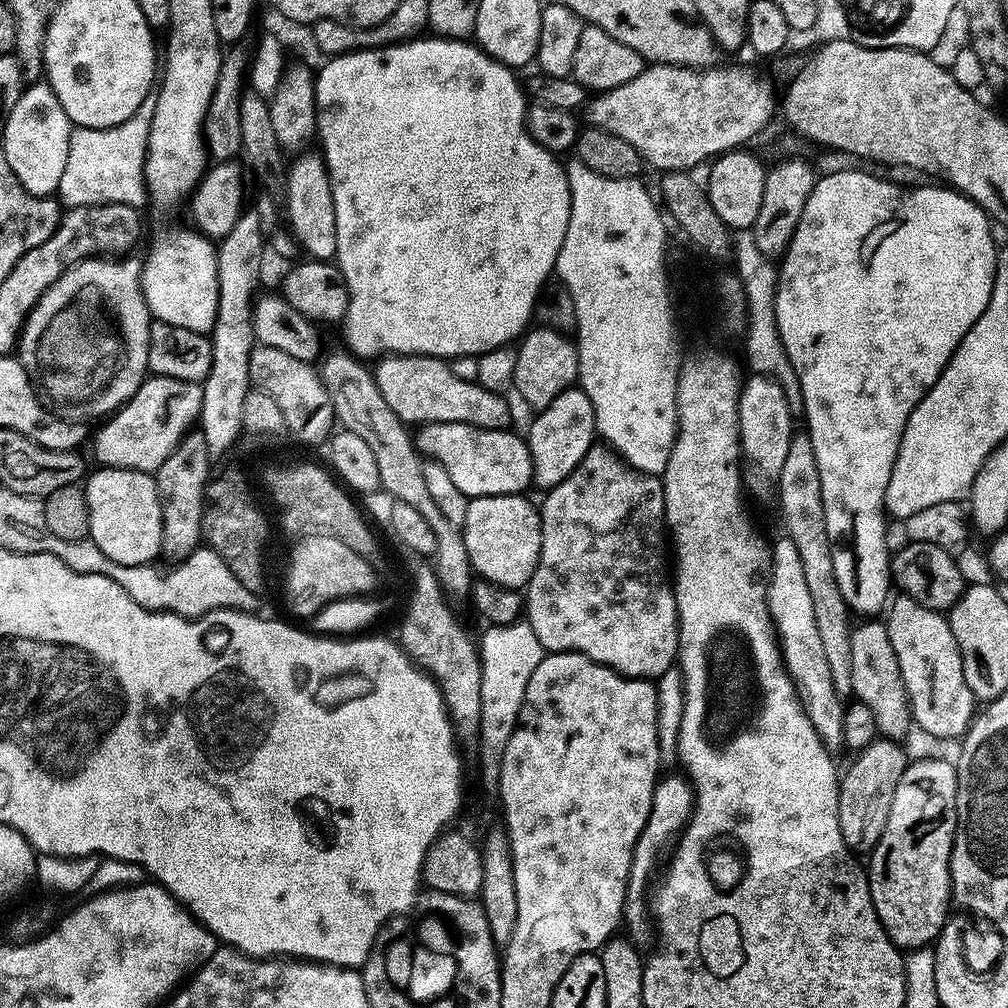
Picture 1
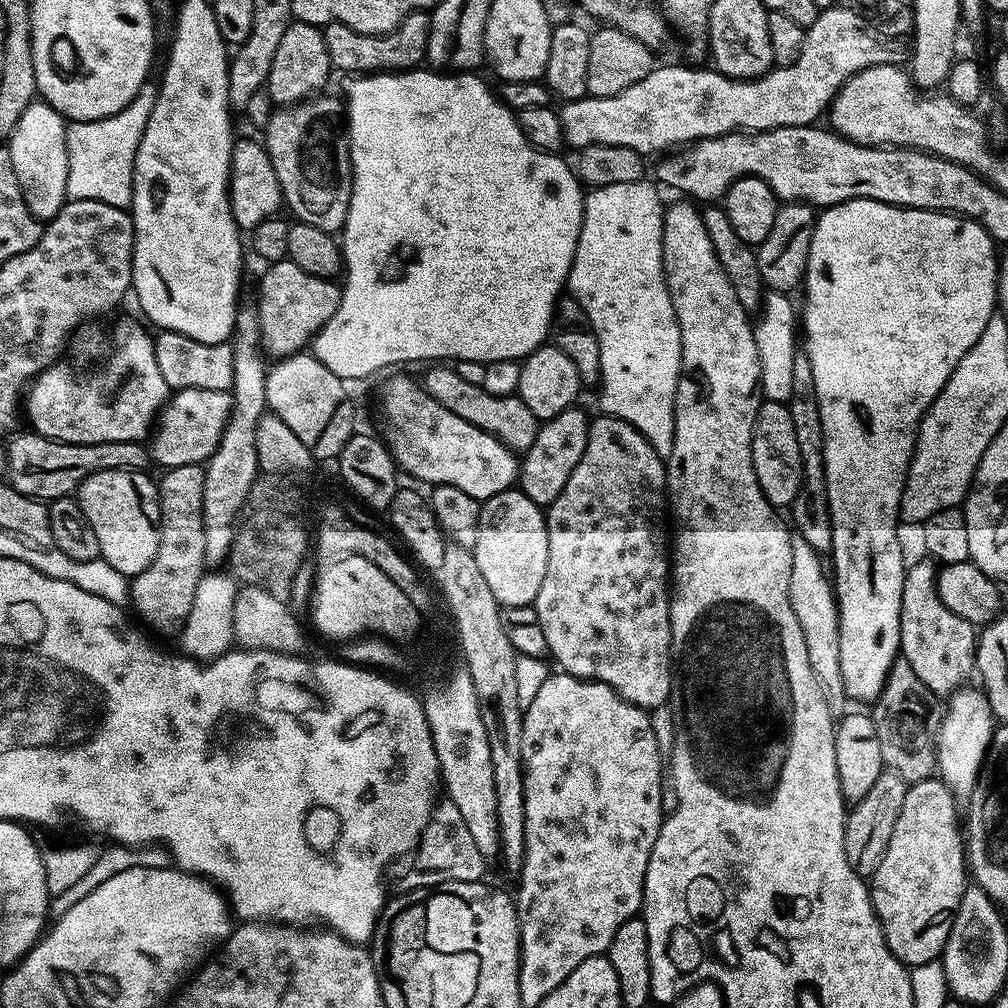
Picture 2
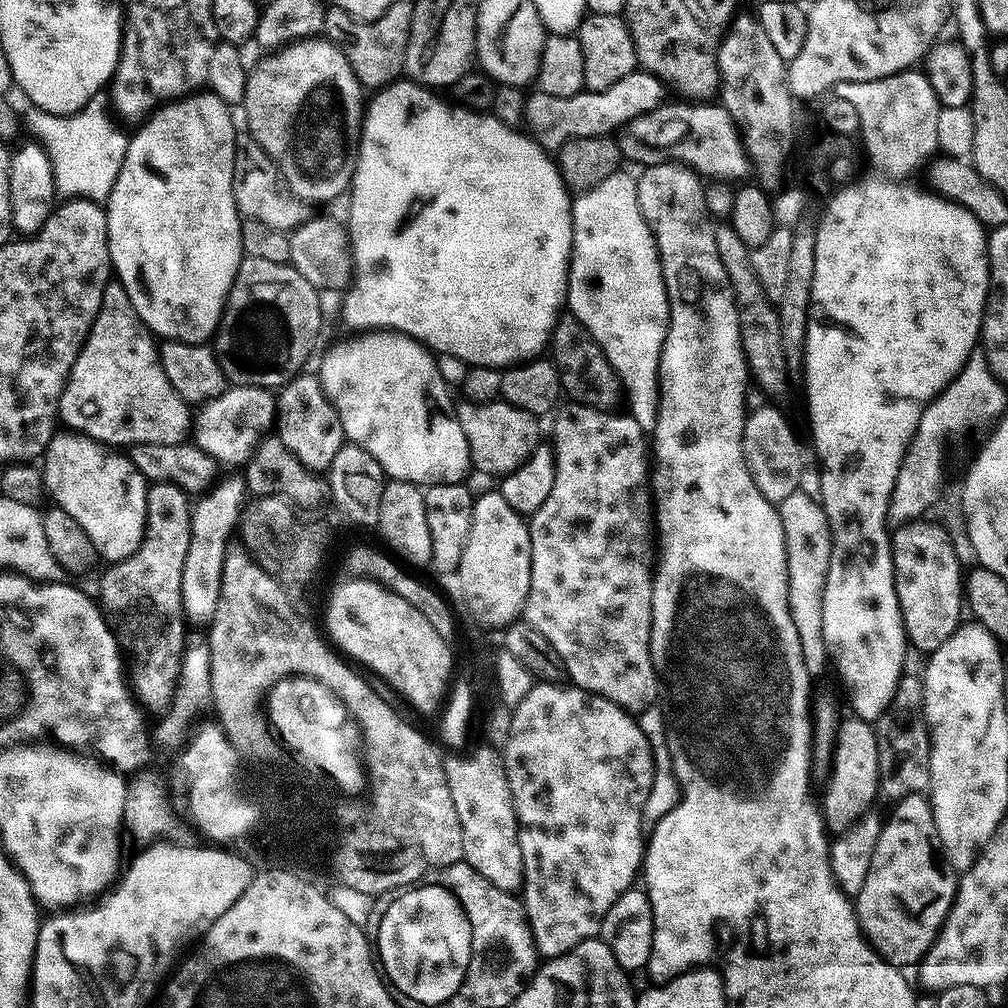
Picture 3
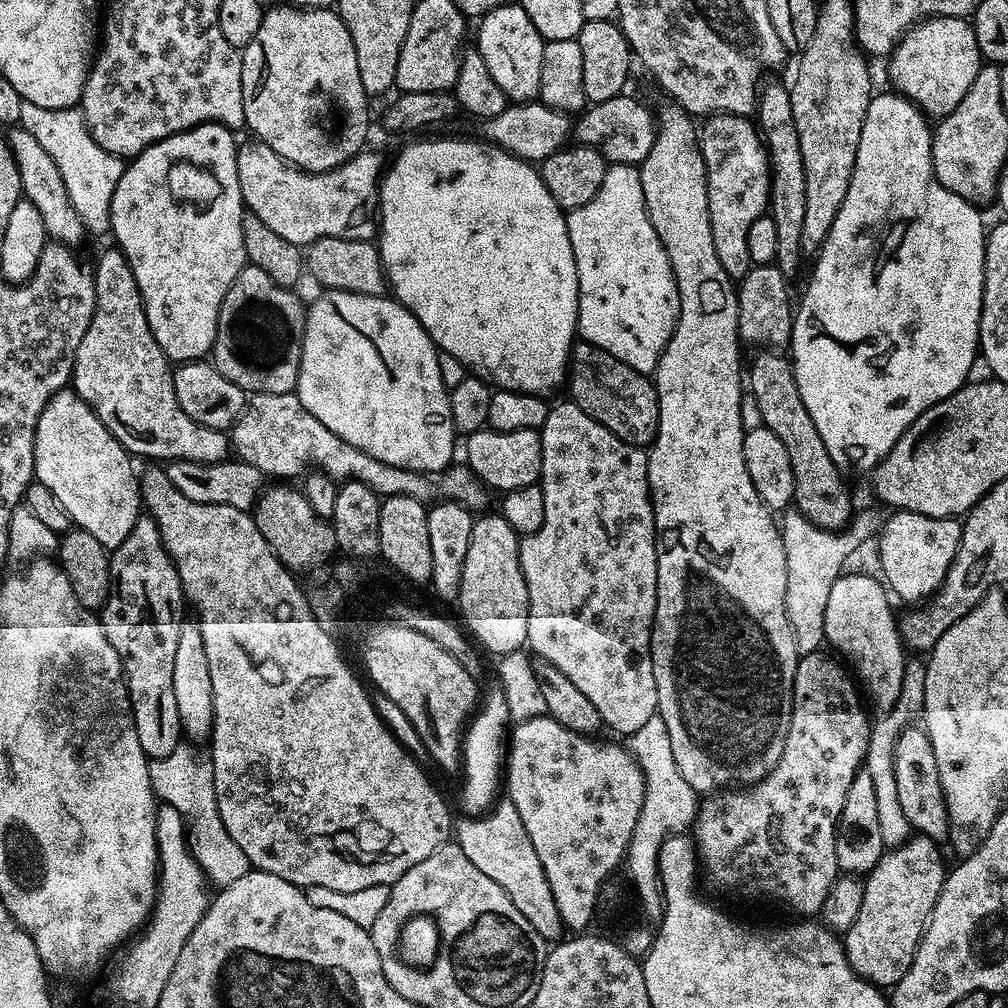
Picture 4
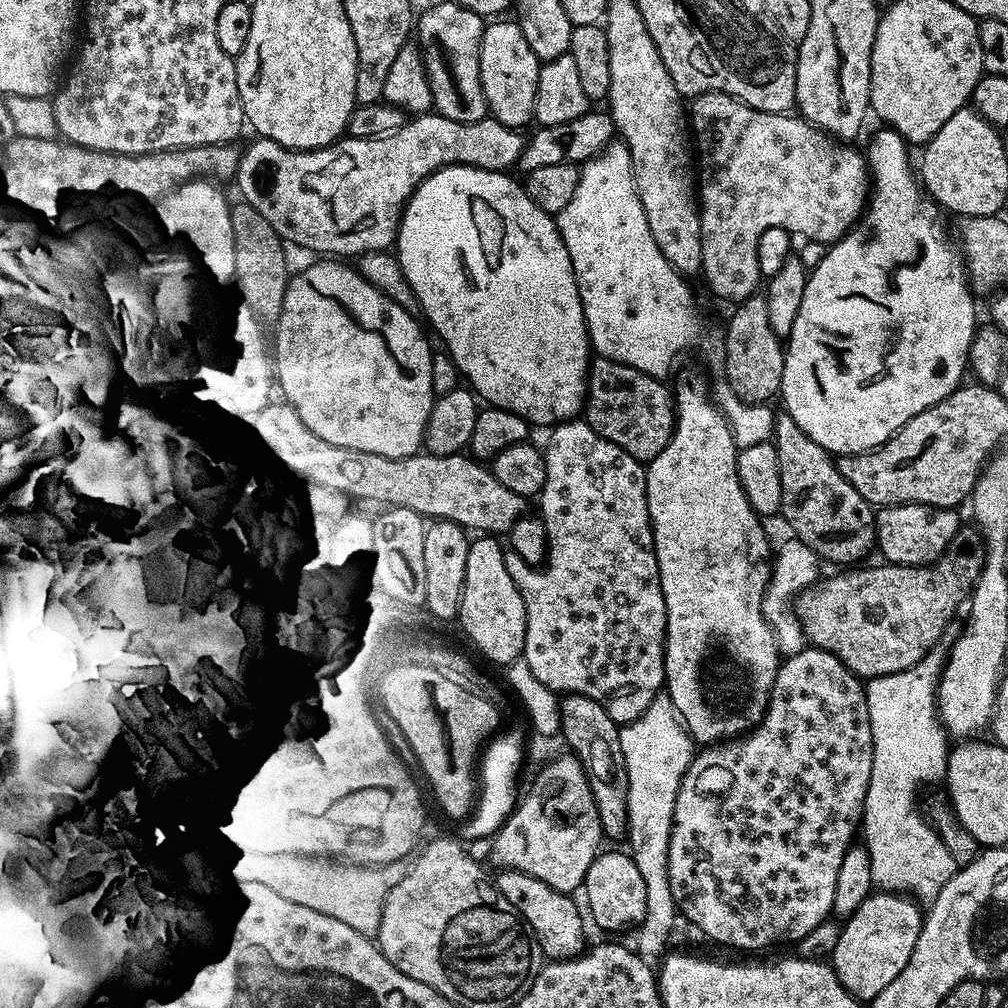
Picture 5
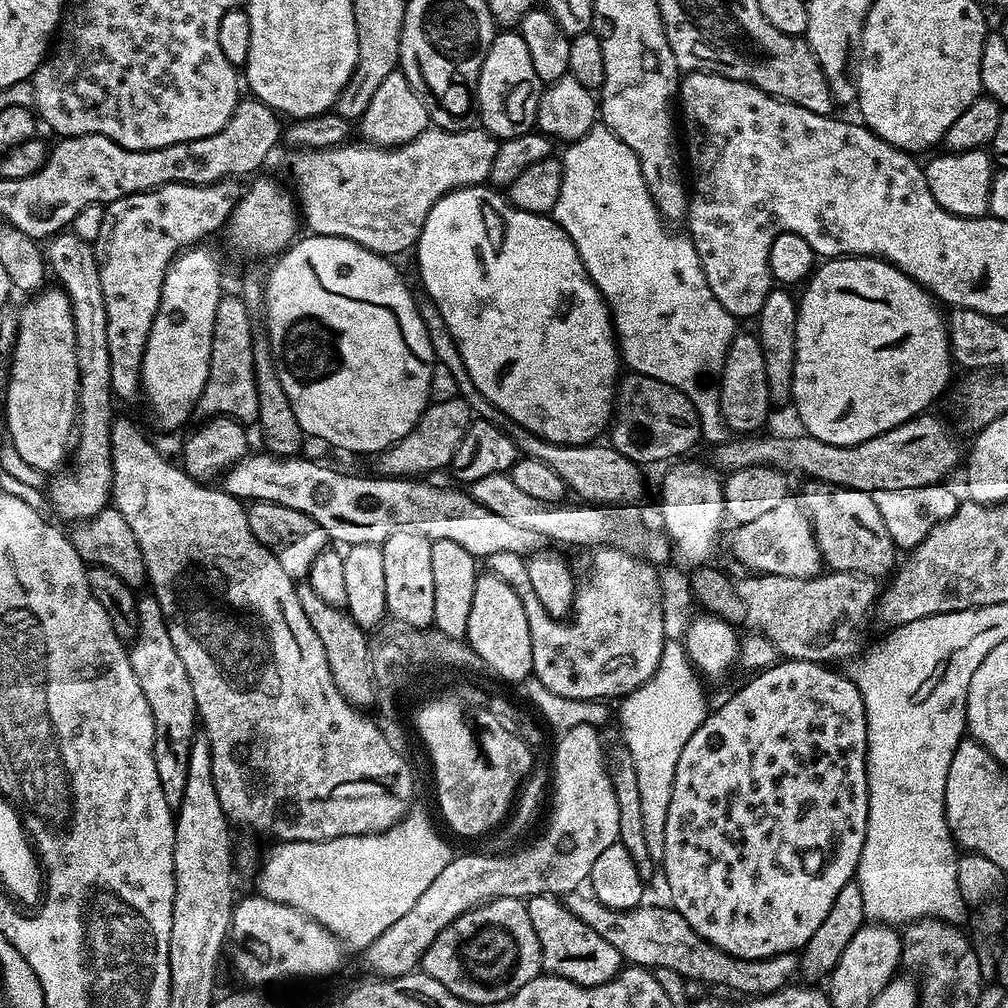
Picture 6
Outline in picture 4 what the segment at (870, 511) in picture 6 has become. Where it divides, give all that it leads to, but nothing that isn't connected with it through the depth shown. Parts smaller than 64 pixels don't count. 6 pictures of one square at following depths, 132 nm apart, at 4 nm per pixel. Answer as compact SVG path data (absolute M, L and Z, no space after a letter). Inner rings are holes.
M760 350L755 354L752 369L746 372L746 384L752 387L750 395L758 402L758 410L762 410L763 427L774 430L774 434L782 438L782 446L786 446L796 483L795 511L814 526L839 533L854 515L852 496L844 485L845 473L830 458L830 450L826 450L826 442L822 442L822 434L818 434L818 426L814 426L814 418L810 418L810 410L806 410L806 402L802 402L802 394L798 394L791 359L776 350Z

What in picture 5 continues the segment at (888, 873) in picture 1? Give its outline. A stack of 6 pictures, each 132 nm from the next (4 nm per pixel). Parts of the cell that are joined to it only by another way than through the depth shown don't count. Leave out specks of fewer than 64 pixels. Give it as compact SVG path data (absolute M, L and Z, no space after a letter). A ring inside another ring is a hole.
M873 891L866 902L843 921L838 946L834 946L830 957L838 982L857 1000L871 1002L902 974L906 962L910 962L922 925L922 908L913 897L899 892Z

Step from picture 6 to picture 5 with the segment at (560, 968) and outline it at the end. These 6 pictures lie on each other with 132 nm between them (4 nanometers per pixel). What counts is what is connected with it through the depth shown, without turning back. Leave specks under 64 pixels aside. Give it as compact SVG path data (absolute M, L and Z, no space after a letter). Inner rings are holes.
M501 871L500 877L495 877L496 889L522 914L522 918L531 926L532 932L536 935L536 941L542 946L545 957L549 961L553 960L573 960L574 957L581 955L585 951L584 944L584 920L580 917L580 908L572 901L573 897L566 892L556 892L546 882L542 882L533 876L527 876L521 872Z

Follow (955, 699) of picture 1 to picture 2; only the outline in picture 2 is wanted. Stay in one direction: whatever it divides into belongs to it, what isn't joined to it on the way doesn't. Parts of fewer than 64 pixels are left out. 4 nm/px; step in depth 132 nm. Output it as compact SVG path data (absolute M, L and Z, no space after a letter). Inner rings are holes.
M923 558L917 564L909 563L904 574L902 586L902 610L900 611L900 652L908 659L912 672L929 688L938 695L947 697L957 691L965 683L968 675L973 675L976 662L977 629L970 622L958 618L944 605L936 589L938 568L931 559Z

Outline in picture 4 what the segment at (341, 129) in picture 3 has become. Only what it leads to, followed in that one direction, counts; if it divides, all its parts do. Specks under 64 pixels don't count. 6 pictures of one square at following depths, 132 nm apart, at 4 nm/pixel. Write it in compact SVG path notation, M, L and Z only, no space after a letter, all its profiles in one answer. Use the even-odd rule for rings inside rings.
M271 8L262 18L262 26L258 26L258 34L242 50L242 106L244 107L244 122L247 131L252 131L259 143L270 146L274 154L278 154L290 164L295 164L304 172L333 172L338 166L345 164L350 158L365 151L368 140L368 103L370 97L362 86L362 78L358 74L358 57L354 54L354 42L350 38L350 30L342 22L339 12L331 8Z

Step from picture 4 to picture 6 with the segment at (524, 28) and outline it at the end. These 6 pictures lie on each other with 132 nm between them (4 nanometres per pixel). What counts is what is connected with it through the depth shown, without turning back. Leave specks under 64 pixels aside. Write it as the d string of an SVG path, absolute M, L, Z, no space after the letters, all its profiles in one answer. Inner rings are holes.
M497 31L490 50L482 62L482 70L476 83L476 112L479 127L484 128L499 141L518 138L518 134L533 131L536 128L536 111L541 91L540 79L538 74L534 74L534 66L530 62L530 50L526 50L526 42L520 37L519 31Z

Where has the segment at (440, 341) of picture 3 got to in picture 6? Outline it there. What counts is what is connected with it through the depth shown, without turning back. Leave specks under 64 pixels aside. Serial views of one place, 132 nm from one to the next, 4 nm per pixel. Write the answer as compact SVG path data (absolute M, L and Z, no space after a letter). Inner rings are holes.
M476 184L472 188L455 188L454 191L448 192L442 198L438 198L438 202L434 202L434 206L430 210L430 214L426 214L426 226L422 226L422 234L416 239L416 247L414 249L416 255L416 264L420 267L420 280L424 283L422 288L423 295L429 296L434 302L434 306L438 306L438 313L445 319L445 324L449 328L450 334L453 336L454 342L457 344L458 350L461 352L461 360L465 363L466 370L469 371L469 376L474 382L474 386L481 391L489 402L493 404L498 411L505 417L509 416L508 420L513 424L520 424L526 430L530 430L534 435L541 436L543 439L549 440L552 443L568 444L568 445L586 445L589 442L597 439L596 435L600 431L609 427L612 419L612 405L617 390L618 375L616 371L622 368L620 353L616 347L616 338L612 326L612 314L608 311L608 305L604 302L604 296L596 289L594 282L588 276L588 272L584 268L582 258L578 254L578 250L574 246L574 242L570 242L570 238L566 234L566 230L562 230L562 226L558 226L551 215L545 214L530 214L526 210L518 210L510 203L507 195L503 191L497 190L491 186L484 184Z

